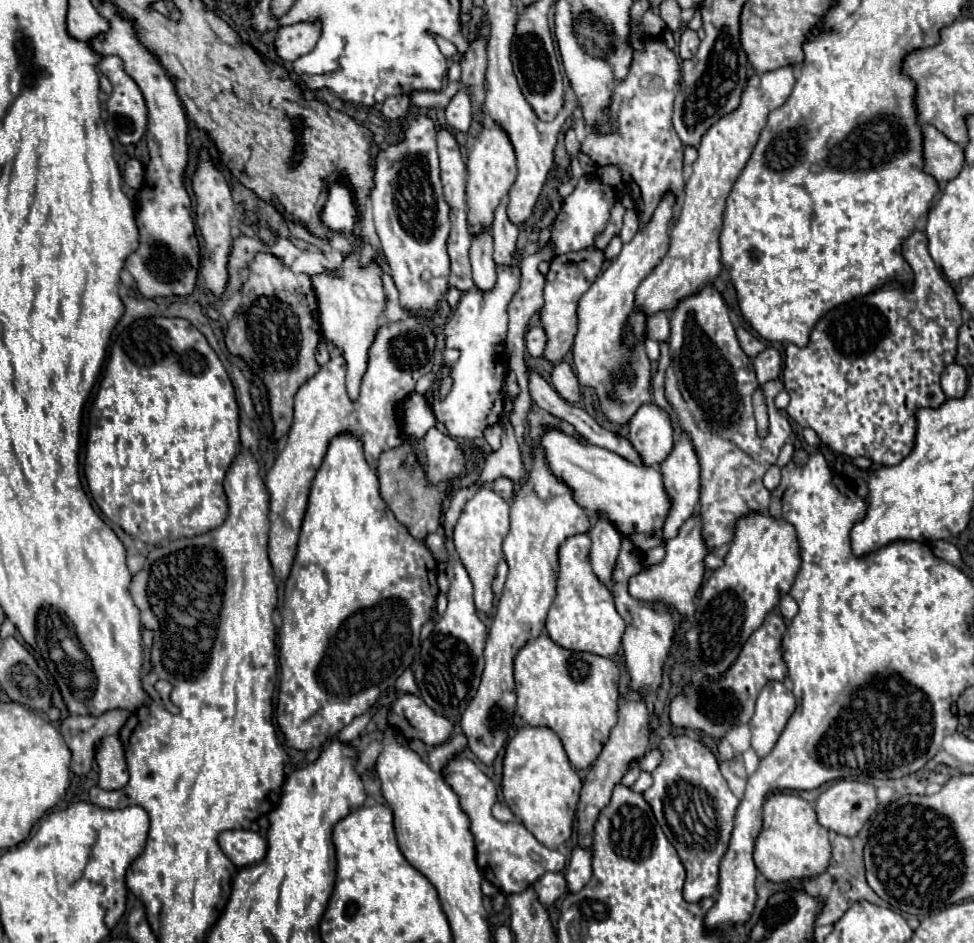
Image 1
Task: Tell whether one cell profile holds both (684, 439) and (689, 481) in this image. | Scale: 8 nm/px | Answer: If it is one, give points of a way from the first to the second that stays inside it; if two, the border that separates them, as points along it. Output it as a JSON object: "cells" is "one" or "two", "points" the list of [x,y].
{"cells":"one","points":[[689,460]]}

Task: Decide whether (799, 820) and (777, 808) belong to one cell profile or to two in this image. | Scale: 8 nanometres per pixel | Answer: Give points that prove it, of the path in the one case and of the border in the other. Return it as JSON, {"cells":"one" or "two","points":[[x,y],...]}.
{"cells":"one","points":[[798,821]]}

